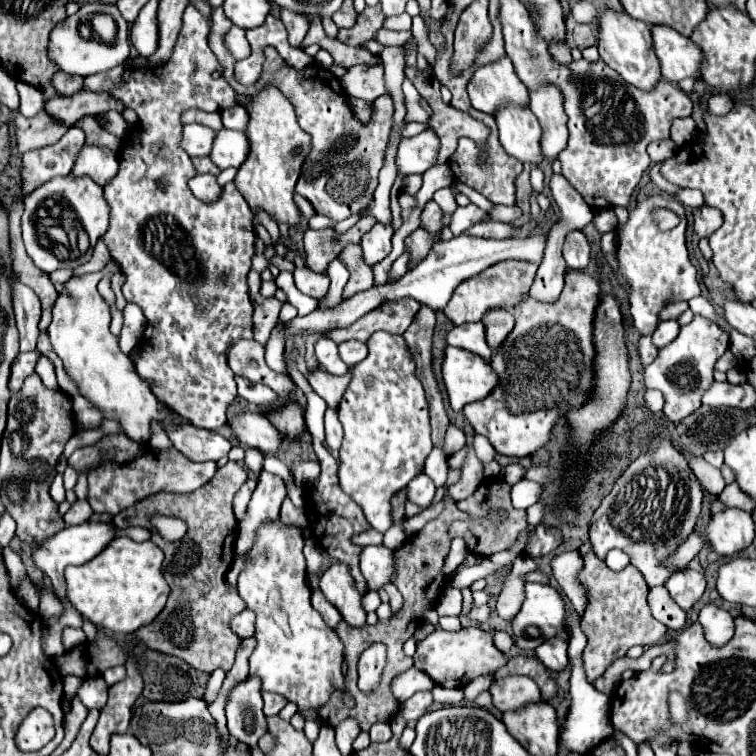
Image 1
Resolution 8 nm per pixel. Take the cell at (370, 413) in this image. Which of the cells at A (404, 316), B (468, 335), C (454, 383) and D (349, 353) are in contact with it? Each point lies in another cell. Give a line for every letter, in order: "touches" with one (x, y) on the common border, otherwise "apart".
A: touches (384, 332)
B: apart
C: apart
D: touches (364, 357)

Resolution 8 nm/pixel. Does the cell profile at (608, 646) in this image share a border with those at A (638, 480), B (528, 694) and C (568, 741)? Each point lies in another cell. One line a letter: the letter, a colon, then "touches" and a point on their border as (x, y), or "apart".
A: touches (641, 573)
B: apart
C: touches (583, 651)

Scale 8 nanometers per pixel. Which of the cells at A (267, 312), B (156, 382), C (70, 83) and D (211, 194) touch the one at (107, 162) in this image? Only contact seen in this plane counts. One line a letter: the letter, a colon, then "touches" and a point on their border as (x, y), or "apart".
A: apart
B: touches (117, 170)
C: apart
D: apart

